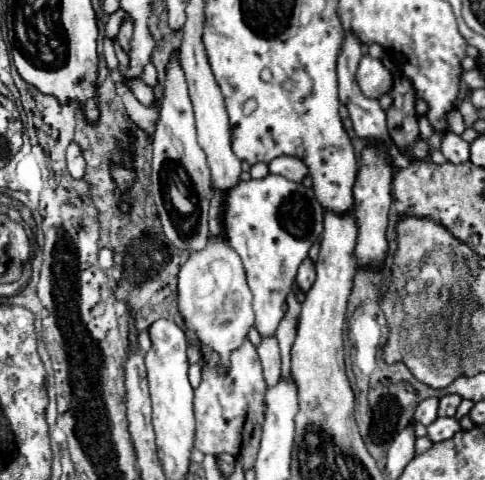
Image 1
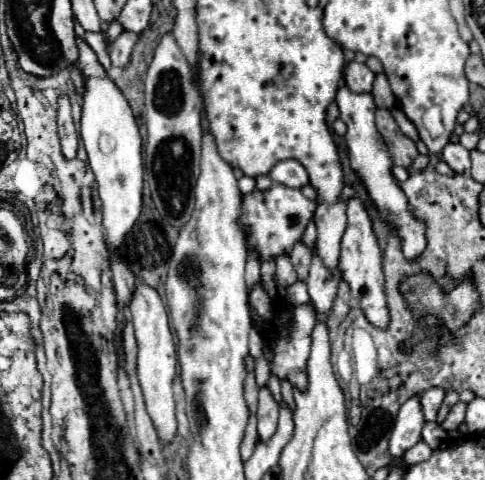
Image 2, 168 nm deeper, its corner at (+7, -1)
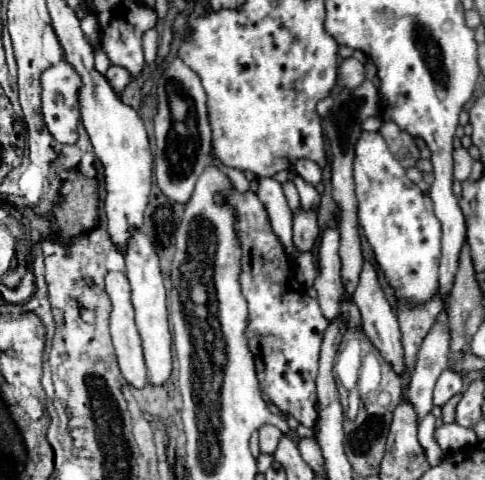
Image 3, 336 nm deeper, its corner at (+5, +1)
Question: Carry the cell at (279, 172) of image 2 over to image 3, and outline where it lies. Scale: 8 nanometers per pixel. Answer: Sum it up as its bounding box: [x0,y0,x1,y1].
[294,159,322,185]

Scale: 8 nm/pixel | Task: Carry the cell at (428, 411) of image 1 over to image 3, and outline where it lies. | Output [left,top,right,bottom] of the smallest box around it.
[434,369,464,407]

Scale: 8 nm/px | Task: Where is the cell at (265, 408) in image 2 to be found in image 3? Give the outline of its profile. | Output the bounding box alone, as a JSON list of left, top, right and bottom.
[260,425,282,455]

